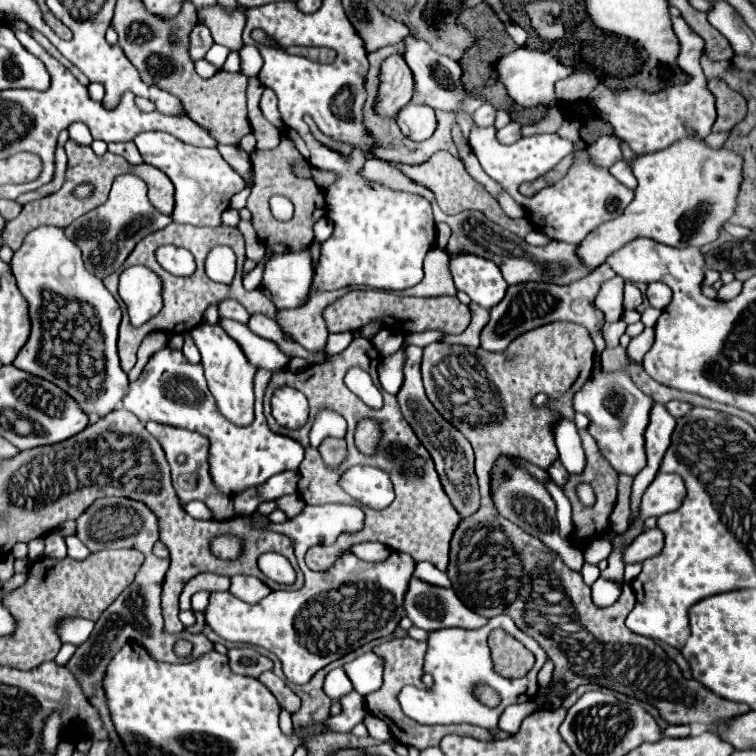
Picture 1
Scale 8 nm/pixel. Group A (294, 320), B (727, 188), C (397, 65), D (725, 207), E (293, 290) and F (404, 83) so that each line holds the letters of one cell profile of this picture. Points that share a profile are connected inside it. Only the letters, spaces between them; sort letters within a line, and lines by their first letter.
A
B D
C F
E

